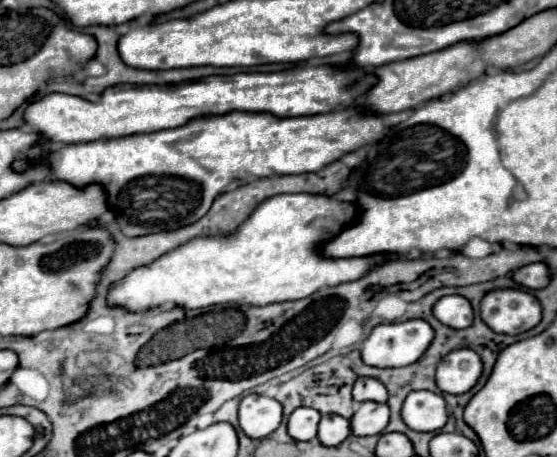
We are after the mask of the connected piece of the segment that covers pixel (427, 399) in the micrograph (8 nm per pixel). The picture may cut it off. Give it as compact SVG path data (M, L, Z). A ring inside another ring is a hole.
M429 390L411 392L405 402L401 416L411 430L435 432L447 424L447 404L441 394Z

